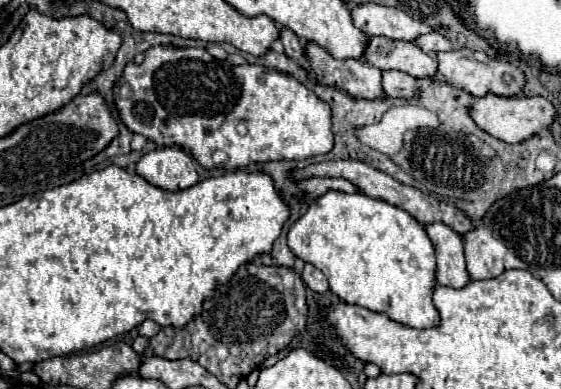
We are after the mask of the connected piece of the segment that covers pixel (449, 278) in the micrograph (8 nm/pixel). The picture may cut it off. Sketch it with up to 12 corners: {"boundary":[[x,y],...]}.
{"boundary":[[445,224],[425,232],[437,250],[437,282],[467,286],[463,238]]}

